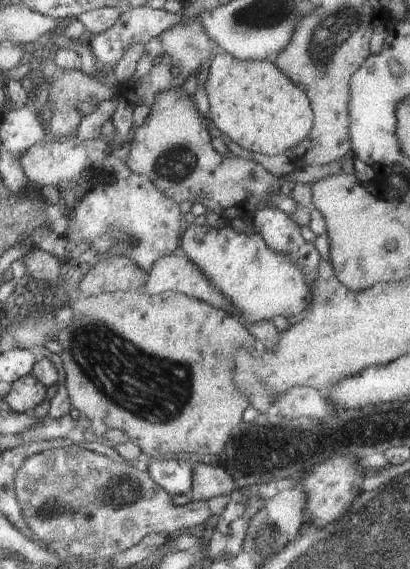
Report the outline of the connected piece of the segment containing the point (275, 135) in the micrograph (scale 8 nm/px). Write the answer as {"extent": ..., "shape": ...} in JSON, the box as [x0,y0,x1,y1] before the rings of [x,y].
{"extent":[204,51,313,156],"shape":[[[218,51],[210,58],[204,90],[209,100],[208,119],[224,135],[224,140],[230,140],[252,153],[272,156],[289,152],[307,137],[312,126],[313,114],[306,95],[266,59],[243,61]]]}

